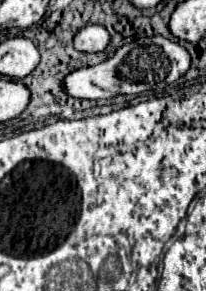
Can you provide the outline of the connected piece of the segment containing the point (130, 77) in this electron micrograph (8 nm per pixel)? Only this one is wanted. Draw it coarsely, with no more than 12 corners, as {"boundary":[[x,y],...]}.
{"boundary":[[162,35],[64,77],[76,99],[162,91],[190,55]]}

